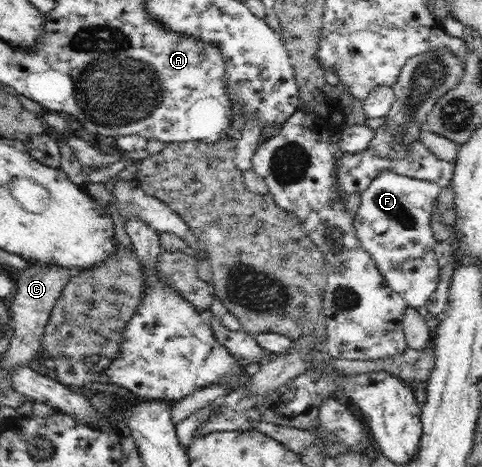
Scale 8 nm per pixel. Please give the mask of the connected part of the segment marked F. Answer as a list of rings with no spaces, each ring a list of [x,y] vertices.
[[[389,169],[381,171],[371,185],[361,194],[361,203],[354,216],[355,234],[359,244],[373,258],[386,285],[398,292],[408,306],[418,309],[431,299],[440,281],[440,266],[436,260],[436,240],[431,226],[431,208],[440,194],[440,187],[430,180],[401,176]]]

